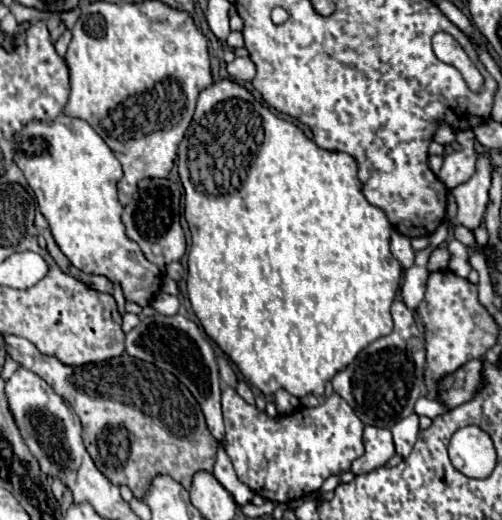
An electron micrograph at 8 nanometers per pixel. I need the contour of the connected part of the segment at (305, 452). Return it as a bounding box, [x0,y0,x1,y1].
[222,387,364,503]

